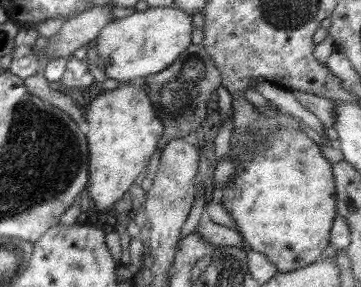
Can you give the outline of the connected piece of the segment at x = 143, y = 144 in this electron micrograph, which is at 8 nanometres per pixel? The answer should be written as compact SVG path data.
M142 81L122 84L119 88L104 91L103 95L89 99L86 120L89 123L88 133L85 134L90 148L88 194L95 204L95 208L104 216L112 206L128 192L139 174L149 165L150 156L157 149L158 141L164 134L162 120L158 120L157 111L153 108L148 94L145 92L147 84Z

